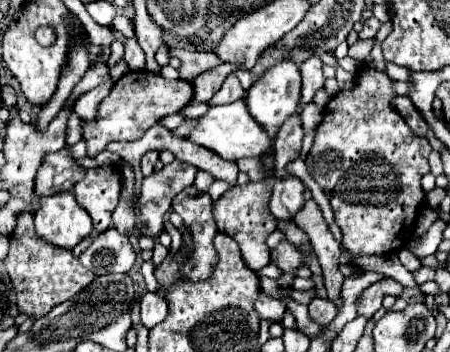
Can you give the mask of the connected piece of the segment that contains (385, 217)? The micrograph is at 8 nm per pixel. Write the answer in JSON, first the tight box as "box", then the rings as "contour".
{"box":[307,69,433,257],"contour":[[[361,69],[351,89],[339,91],[325,107],[325,117],[317,127],[313,147],[307,155],[307,167],[313,179],[323,187],[335,213],[335,223],[343,233],[343,247],[353,257],[385,255],[405,247],[411,239],[415,213],[421,207],[425,195],[421,189],[421,177],[429,173],[429,153],[433,151],[425,137],[415,137],[399,111],[391,105],[395,99],[393,81],[387,73],[377,69]]]}

